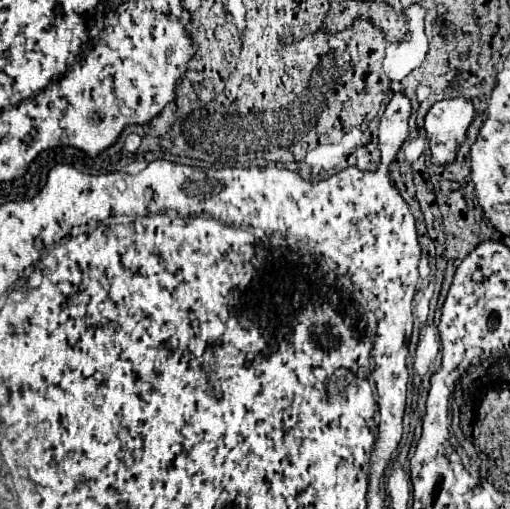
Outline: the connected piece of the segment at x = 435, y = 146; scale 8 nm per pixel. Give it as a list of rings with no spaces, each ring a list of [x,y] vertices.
[[[452,97],[432,105],[426,115],[426,135],[430,139],[430,151],[434,163],[452,163],[458,153],[458,139],[466,139],[466,133],[476,117],[476,109],[466,97]]]

